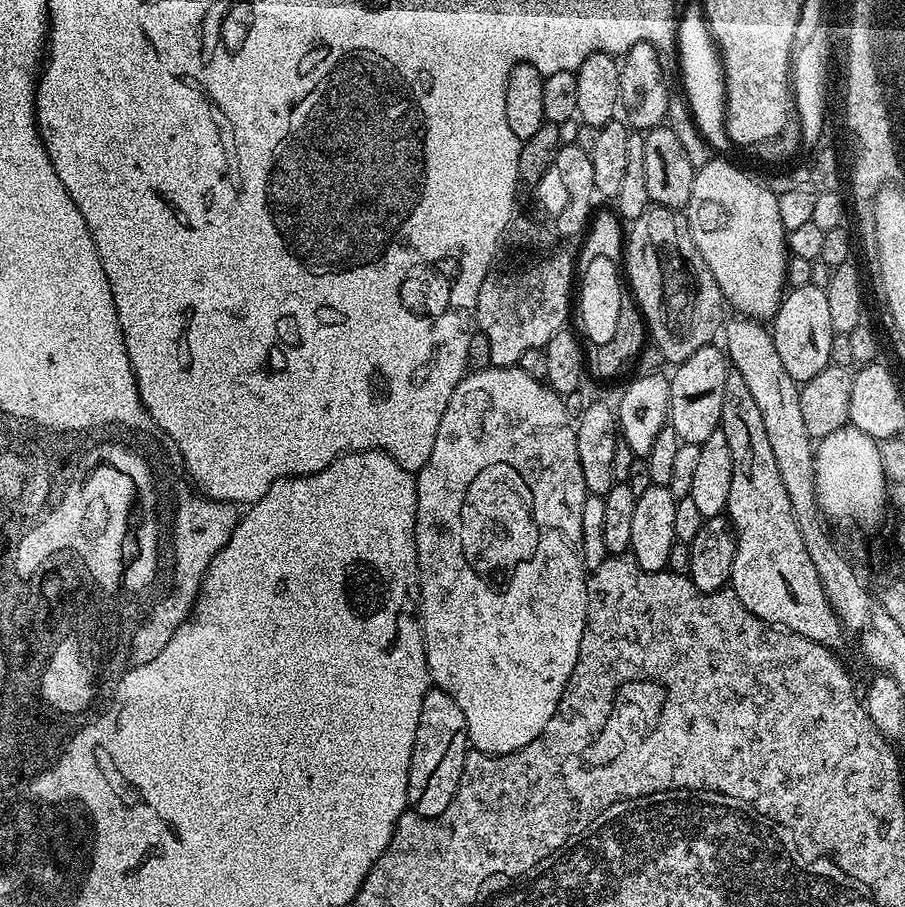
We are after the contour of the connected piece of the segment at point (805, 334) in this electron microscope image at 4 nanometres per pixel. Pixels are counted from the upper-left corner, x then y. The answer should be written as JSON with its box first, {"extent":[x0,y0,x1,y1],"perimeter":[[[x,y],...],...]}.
{"extent":[770,283,834,385],"perimeter":[[[811,283],[785,291],[776,315],[770,321],[770,331],[778,357],[797,385],[810,382],[832,363],[831,342],[834,333],[830,322],[830,302],[826,302],[826,294],[818,286]]]}

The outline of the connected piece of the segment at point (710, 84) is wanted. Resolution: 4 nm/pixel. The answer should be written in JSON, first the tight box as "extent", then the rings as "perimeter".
{"extent":[676,4,733,154],"perimeter":[[[690,4],[681,11],[677,21],[676,55],[680,58],[680,70],[684,84],[684,100],[699,132],[707,142],[720,154],[726,154],[733,147],[727,128],[727,96],[723,61],[719,56],[719,49],[715,45],[712,32],[708,28],[705,9],[700,5]]]}

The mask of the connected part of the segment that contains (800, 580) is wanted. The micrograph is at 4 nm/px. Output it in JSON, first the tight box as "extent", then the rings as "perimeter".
{"extent":[719,370,842,649],"perimeter":[[[735,370],[729,371],[726,378],[726,394],[722,398],[719,427],[726,434],[726,442],[730,442],[730,458],[734,458],[734,474],[730,478],[730,498],[726,509],[727,518],[732,523],[732,529],[736,531],[736,553],[730,590],[740,599],[742,606],[746,606],[746,610],[750,610],[750,614],[760,620],[835,649],[840,636],[842,637],[839,618],[831,603],[827,601],[822,578],[818,576],[814,562],[806,554],[805,543],[802,542],[797,523],[793,519],[790,495],[783,486],[782,476],[766,436],[761,411],[758,410],[742,374]]]}

